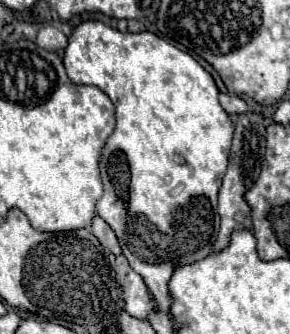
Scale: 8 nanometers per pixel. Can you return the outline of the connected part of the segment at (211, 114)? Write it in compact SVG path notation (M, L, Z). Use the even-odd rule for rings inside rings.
M81 21L69 35L69 41L67 41L67 47L65 47L65 55L63 55L63 63L65 63L65 69L67 69L67 75L73 83L81 83L81 85L95 85L99 87L103 93L107 93L115 105L115 119L117 119L117 125L115 125L115 131L109 135L109 139L105 141L103 145L103 151L101 151L101 163L99 163L99 169L101 169L101 183L103 183L103 195L99 197L97 205L95 205L95 211L99 213L101 219L107 221L107 225L115 231L119 243L121 243L121 249L123 249L123 255L127 257L129 265L143 277L145 285L149 287L149 291L155 295L155 301L157 305L169 313L169 305L171 305L171 297L169 297L169 291L167 291L167 283L169 283L169 277L171 273L175 271L175 267L179 265L187 265L187 263L193 263L193 261L199 261L199 259L205 259L211 251L213 251L213 243L217 239L217 233L219 233L219 213L217 213L217 191L221 187L221 179L225 175L225 169L227 169L227 157L229 157L229 149L231 149L231 137L233 137L233 125L229 121L229 115L223 111L223 107L219 105L219 89L213 81L213 77L187 53L179 51L177 47L173 47L168 41L163 41L161 37L157 37L155 33L149 33L149 31L143 31L143 33L121 33L101 21Z

